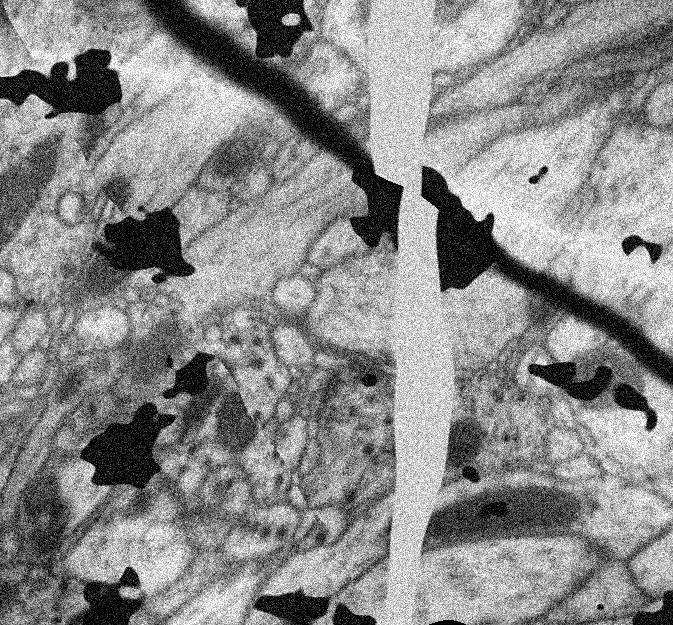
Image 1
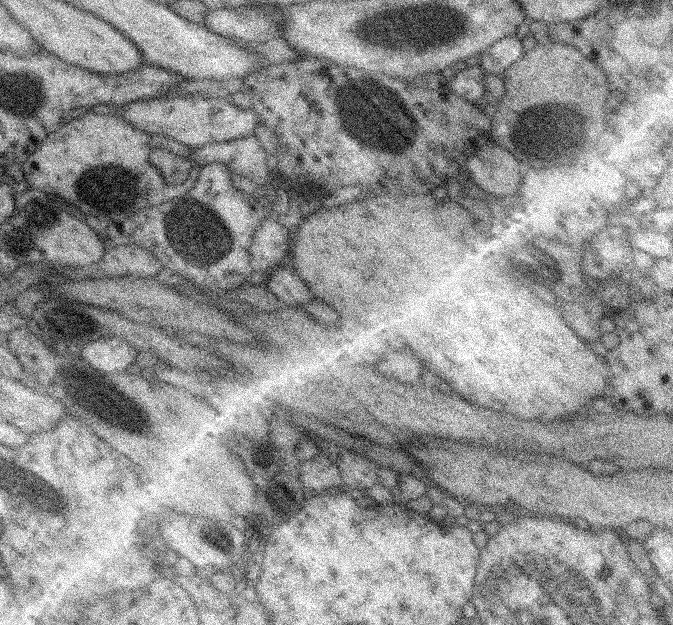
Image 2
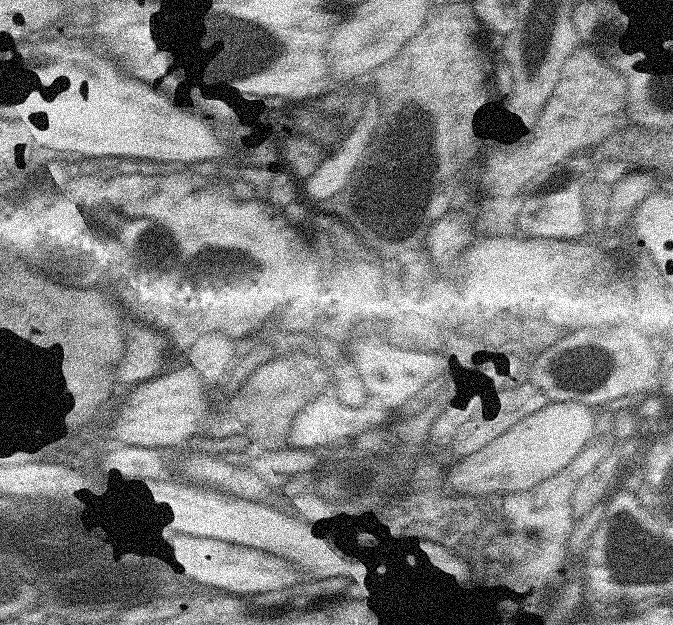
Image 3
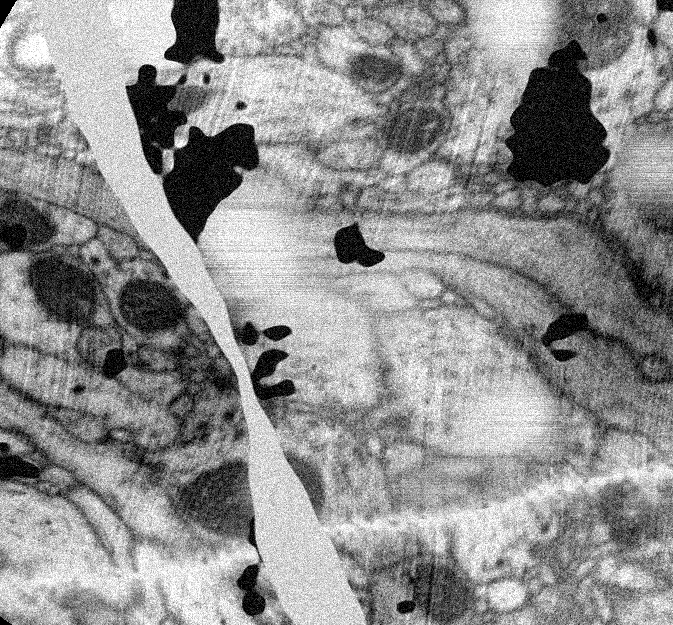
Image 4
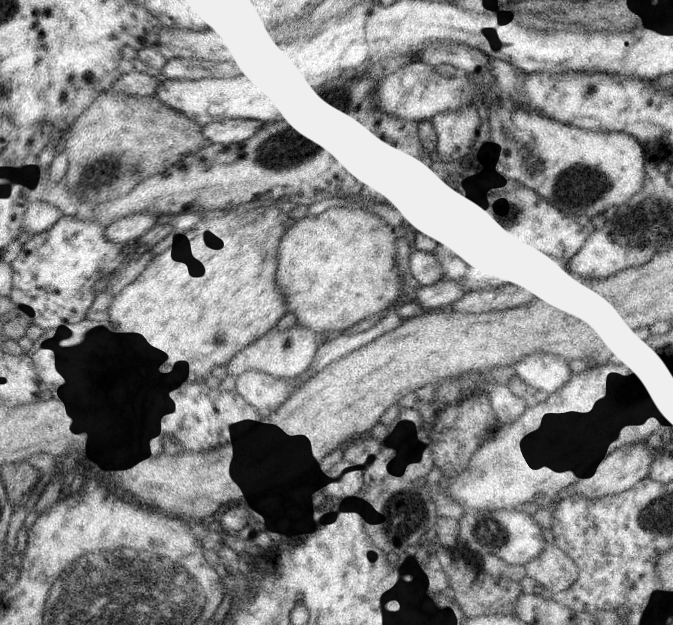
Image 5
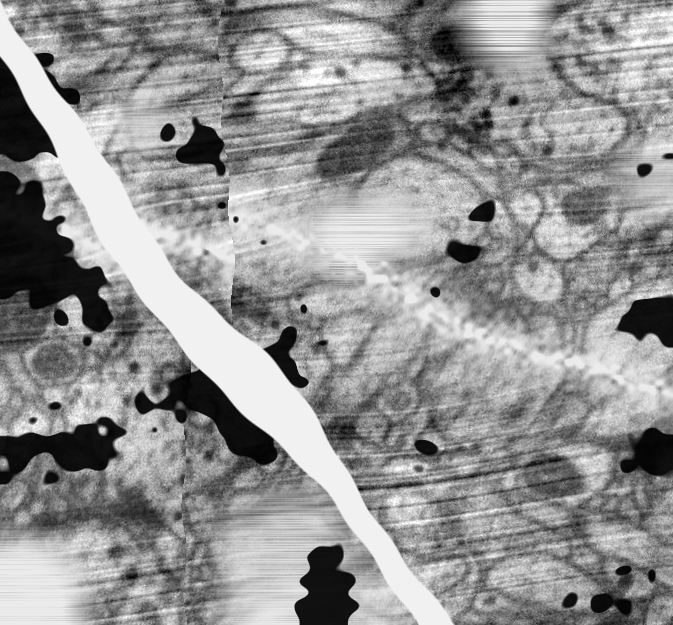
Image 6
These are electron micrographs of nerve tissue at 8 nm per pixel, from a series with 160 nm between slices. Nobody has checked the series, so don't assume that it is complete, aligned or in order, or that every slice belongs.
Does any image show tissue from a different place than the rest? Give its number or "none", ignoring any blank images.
3

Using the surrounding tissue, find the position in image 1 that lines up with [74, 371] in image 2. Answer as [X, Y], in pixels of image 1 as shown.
[77, 326]

